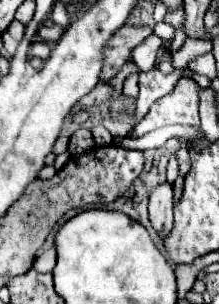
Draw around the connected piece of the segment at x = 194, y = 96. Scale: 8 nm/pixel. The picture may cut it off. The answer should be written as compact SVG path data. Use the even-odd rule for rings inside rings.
M180 79L172 93L154 103L152 111L148 111L142 123L134 129L134 137L142 137L166 125L200 125L198 91L200 87L196 85L196 81Z

